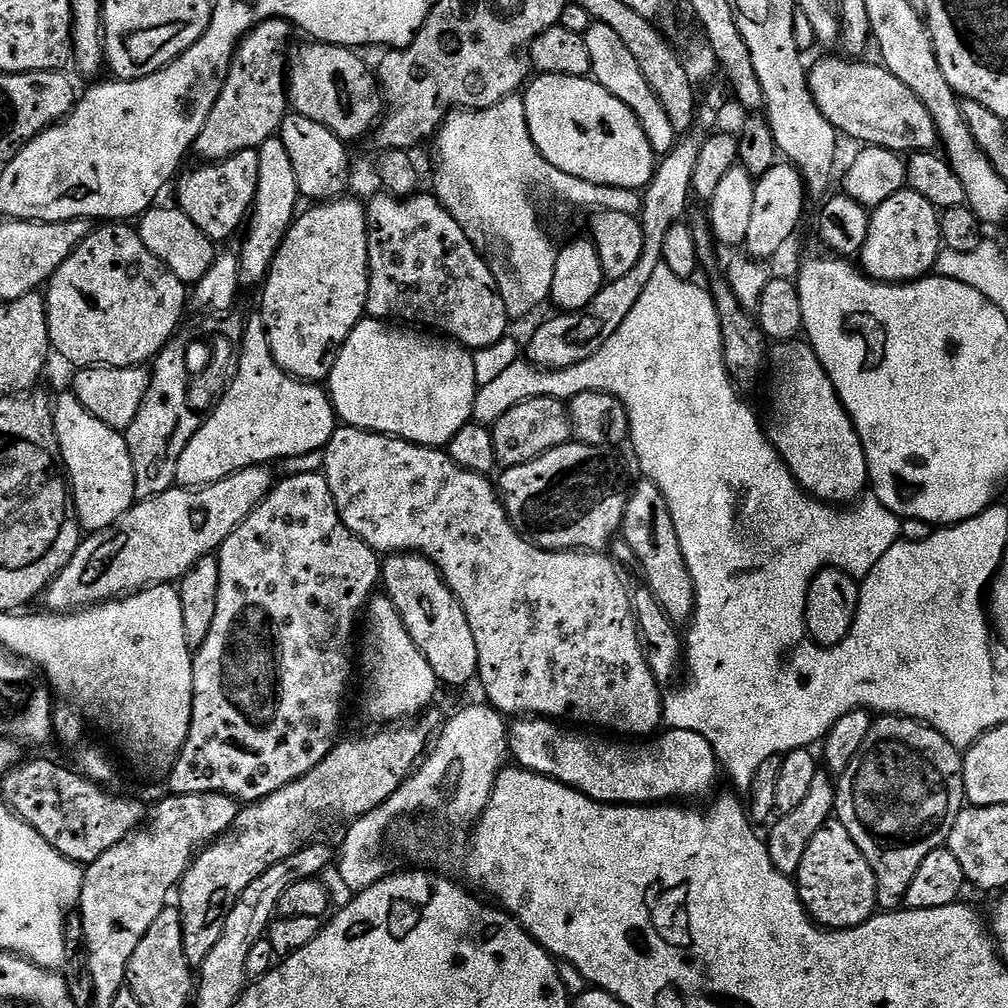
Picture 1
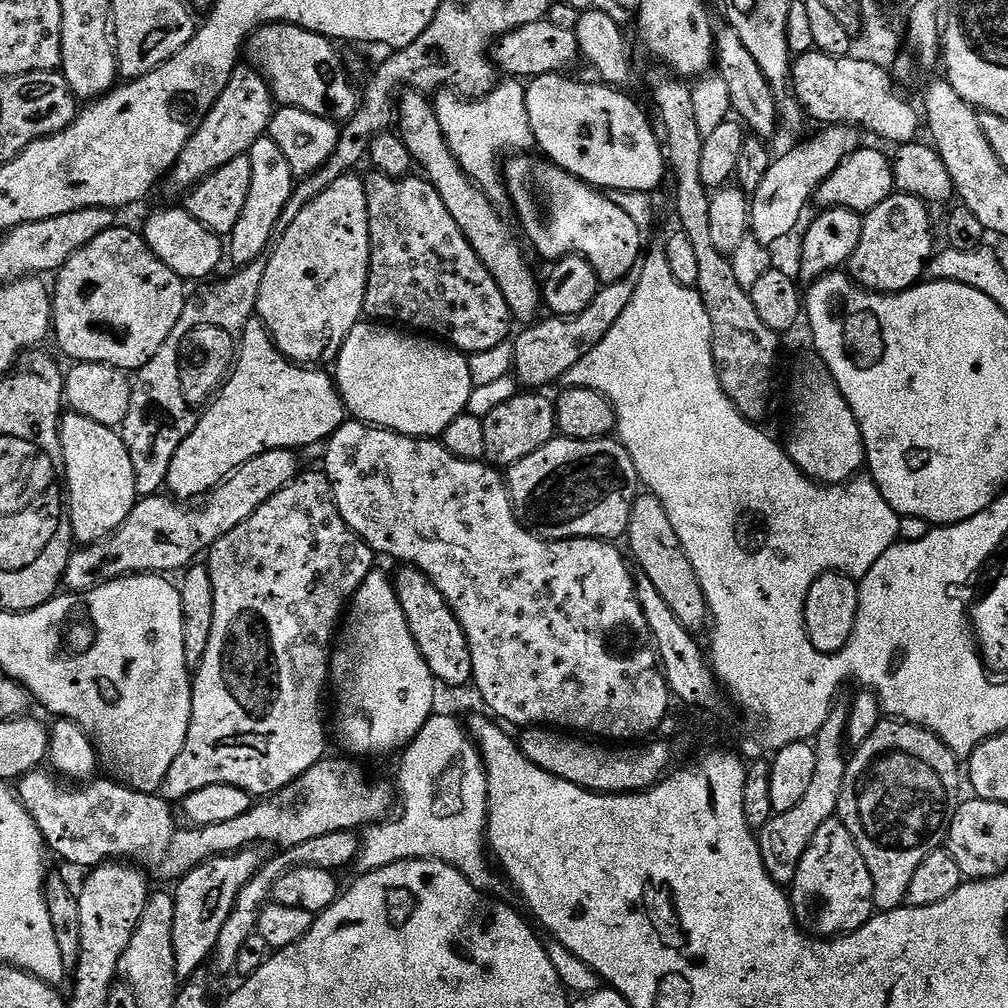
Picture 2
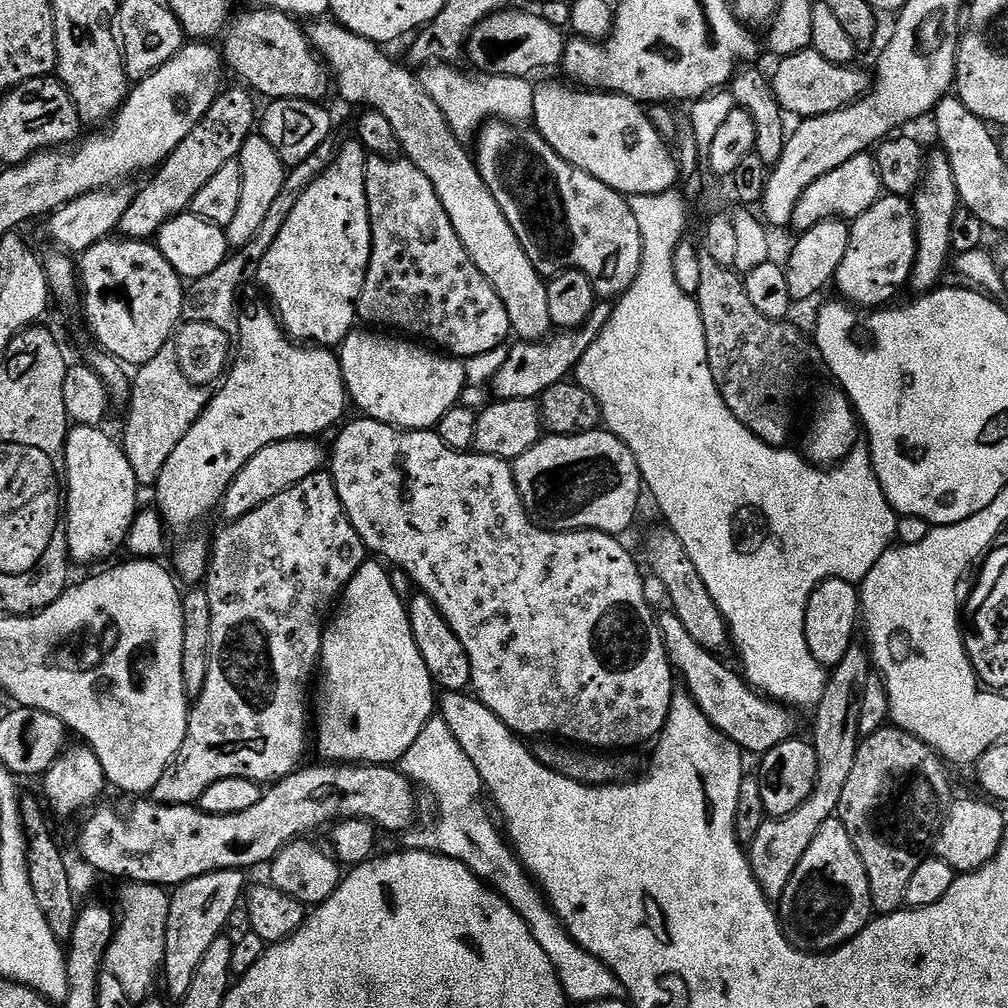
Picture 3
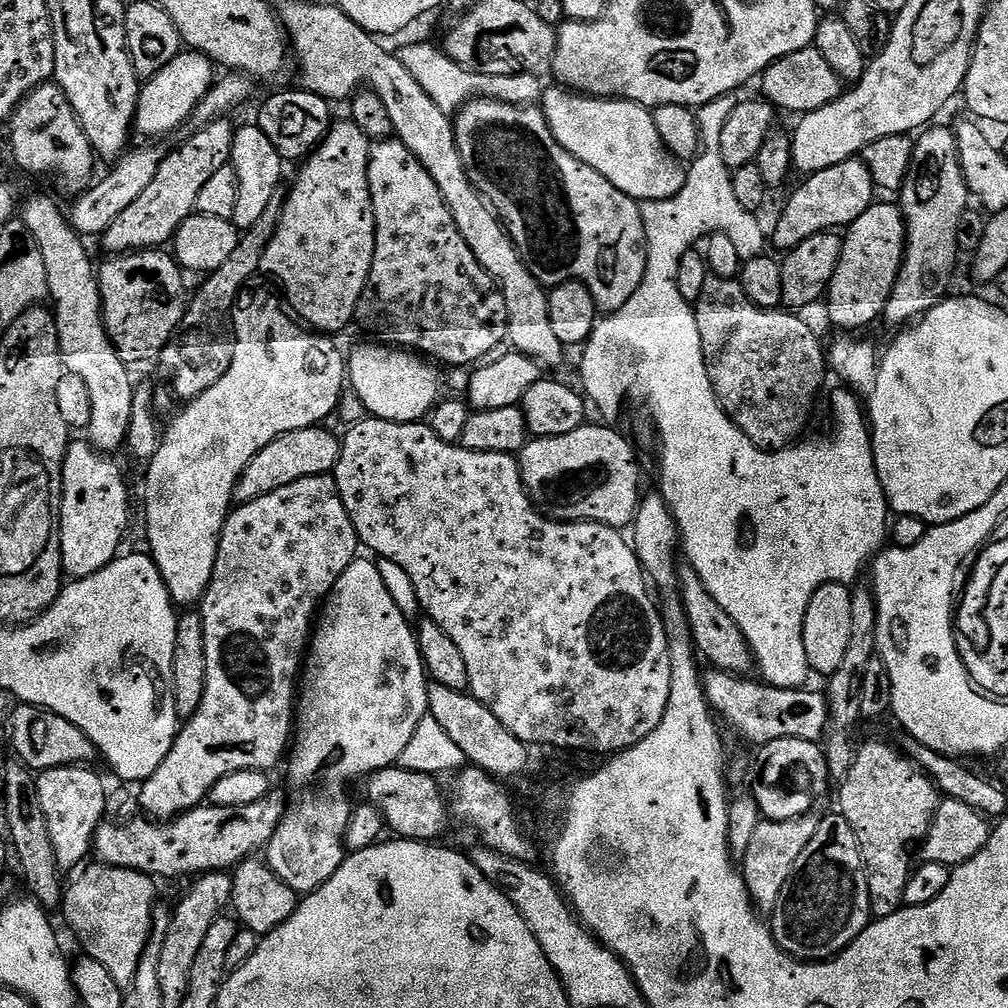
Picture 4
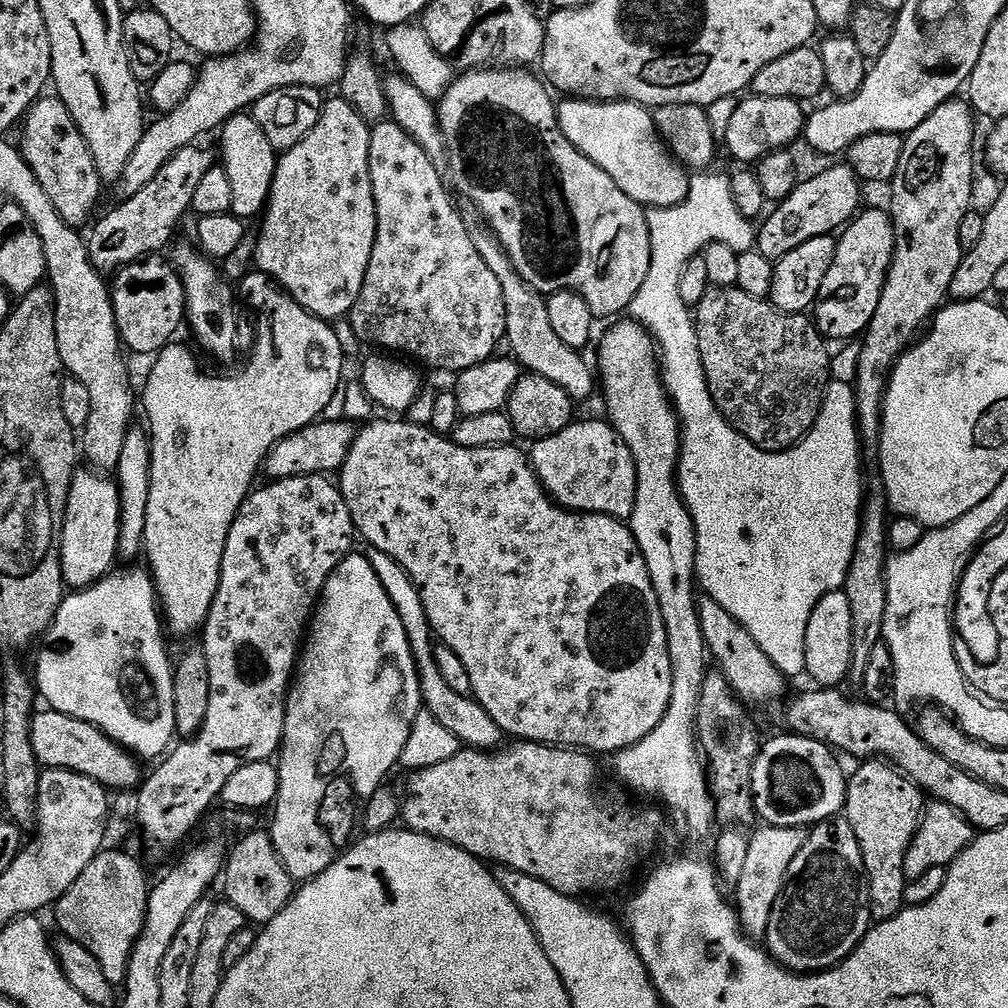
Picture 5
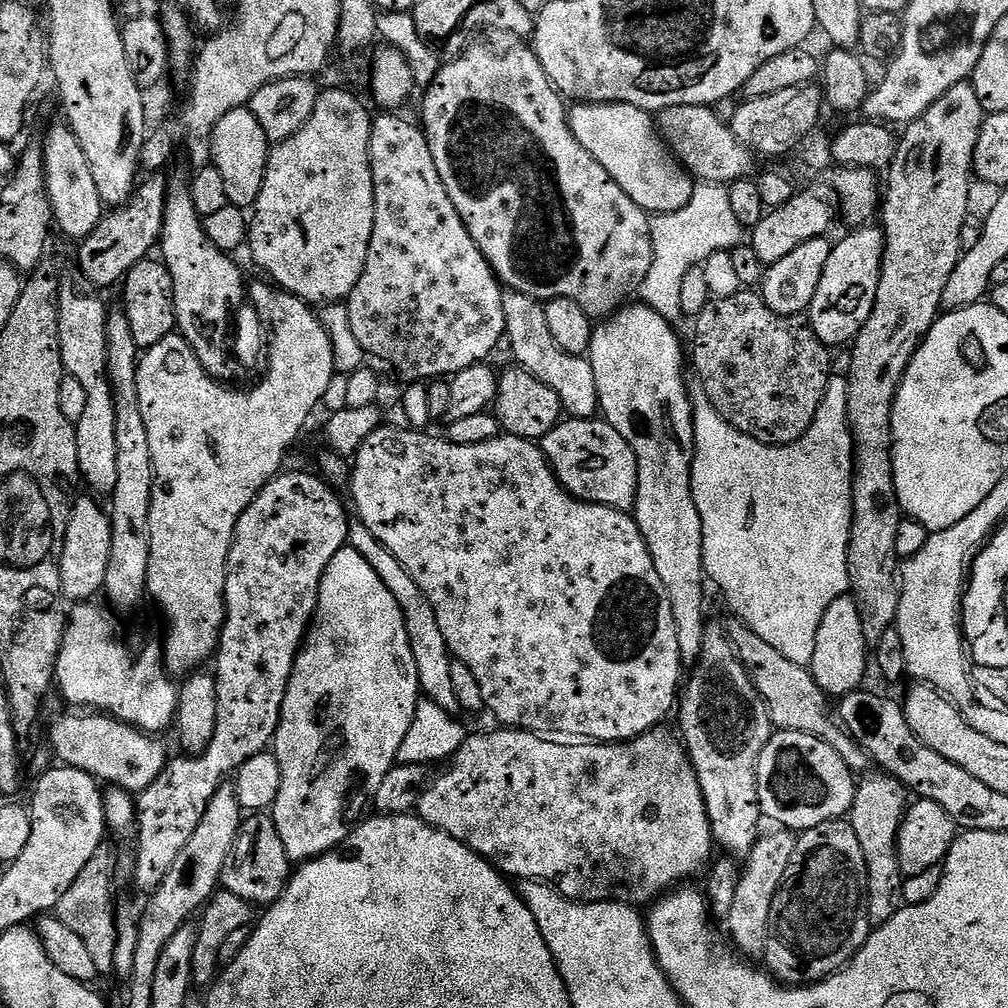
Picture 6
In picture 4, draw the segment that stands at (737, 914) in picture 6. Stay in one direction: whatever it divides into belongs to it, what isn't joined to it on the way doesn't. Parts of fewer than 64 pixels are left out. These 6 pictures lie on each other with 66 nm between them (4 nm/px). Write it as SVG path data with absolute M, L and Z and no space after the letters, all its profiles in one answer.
M816 814L789 820L761 819L742 861L742 875L748 893L761 913L771 913L772 907L778 902L778 894L782 894L782 886L786 886L794 870L794 862L798 862L802 850L806 850L810 838L814 838L814 830L818 830L820 822L821 817Z

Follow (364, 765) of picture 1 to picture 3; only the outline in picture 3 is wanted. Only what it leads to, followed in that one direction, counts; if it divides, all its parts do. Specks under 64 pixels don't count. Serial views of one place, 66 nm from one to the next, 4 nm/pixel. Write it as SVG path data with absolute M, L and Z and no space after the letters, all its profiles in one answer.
M237 870L234 872L211 872L202 874L202 878L187 880L179 885L170 896L170 914L166 922L166 954L164 955L164 967L162 969L162 984L168 987L168 992L173 996L173 1001L178 1002L190 990L190 982L194 982L194 970L198 970L202 958L206 955L206 950L210 950L210 945L214 943L214 938L225 931L228 919L232 916L232 911L236 908L236 903L241 903L246 892L244 884L245 873Z

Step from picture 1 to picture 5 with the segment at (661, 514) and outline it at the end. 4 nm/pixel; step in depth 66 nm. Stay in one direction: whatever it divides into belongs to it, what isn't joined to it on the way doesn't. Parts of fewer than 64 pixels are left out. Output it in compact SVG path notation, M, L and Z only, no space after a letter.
M701 599L696 609L702 626L702 638L708 647L708 655L714 661L715 667L727 677L733 691L748 702L754 700L772 704L775 700L783 701L786 677L778 670L778 666L774 666L774 662L770 662L762 646L758 646L758 642L748 633L748 628L738 623L722 606L718 606L718 602L713 600Z

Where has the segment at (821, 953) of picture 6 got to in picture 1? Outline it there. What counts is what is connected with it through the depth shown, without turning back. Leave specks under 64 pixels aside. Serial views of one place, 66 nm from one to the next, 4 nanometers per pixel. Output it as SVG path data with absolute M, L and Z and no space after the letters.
M835 818L827 820L822 830L810 838L810 846L806 846L806 858L802 858L802 866L795 874L794 883L800 889L800 901L804 903L808 915L817 925L826 928L853 928L870 919L878 908L874 870L870 870L870 862L866 862L858 846L854 846L854 838L850 838L846 826L842 826L842 822Z

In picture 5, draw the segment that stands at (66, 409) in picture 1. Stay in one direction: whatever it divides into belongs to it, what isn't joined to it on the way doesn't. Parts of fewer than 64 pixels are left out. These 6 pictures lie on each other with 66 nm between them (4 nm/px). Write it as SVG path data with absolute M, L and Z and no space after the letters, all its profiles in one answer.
M96 470L77 471L72 477L70 494L64 511L64 525L60 539L60 565L64 583L69 589L79 590L97 584L99 580L113 571L115 560L120 556L120 488L115 479L106 477Z

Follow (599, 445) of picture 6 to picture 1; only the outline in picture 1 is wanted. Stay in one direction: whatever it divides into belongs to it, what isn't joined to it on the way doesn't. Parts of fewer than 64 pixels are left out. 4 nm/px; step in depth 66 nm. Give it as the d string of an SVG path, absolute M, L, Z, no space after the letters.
M569 442L558 446L554 450L550 450L546 454L542 454L538 458L534 458L530 462L526 462L522 466L514 466L513 468L503 469L499 474L498 491L500 498L504 502L504 509L508 511L508 520L515 526L516 531L521 536L525 536L530 543L538 548L547 548L550 552L571 552L573 550L604 550L609 547L610 541L621 531L624 523L624 511L628 505L628 497L630 495L630 483L624 477L624 472L620 469L620 464L615 460L611 451L603 448L595 448L589 444L579 442Z

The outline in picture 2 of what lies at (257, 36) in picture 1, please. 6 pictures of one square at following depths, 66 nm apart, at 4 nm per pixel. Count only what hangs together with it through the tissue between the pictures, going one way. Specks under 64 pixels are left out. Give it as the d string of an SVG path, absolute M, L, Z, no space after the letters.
M237 66L232 69L232 77L226 90L222 90L210 114L206 114L190 142L186 142L182 154L178 154L178 162L166 177L166 185L168 184L170 191L180 192L179 194L191 192L210 174L214 174L214 170L226 166L226 162L248 155L254 142L266 135L274 111L272 92L268 88L267 80L255 67L244 67Z

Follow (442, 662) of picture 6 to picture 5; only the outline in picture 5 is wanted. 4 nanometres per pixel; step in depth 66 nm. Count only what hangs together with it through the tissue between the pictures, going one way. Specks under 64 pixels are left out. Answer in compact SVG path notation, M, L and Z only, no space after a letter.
M368 548L366 555L370 566L374 566L374 574L382 578L382 586L386 586L386 594L390 594L390 602L394 602L402 618L402 626L406 626L406 634L414 654L416 669L420 675L420 698L423 707L430 714L434 714L438 722L442 722L442 726L450 730L450 734L457 736L461 745L481 750L499 749L502 744L502 733L500 727L494 722L494 718L490 718L490 714L486 714L486 710L482 710L482 706L477 704L475 699L462 694L454 694L454 690L446 686L446 678L442 678L436 661L437 645L434 643L430 618L426 614L426 606L422 606L420 592L414 586L410 574L406 574L406 570L402 570L402 566L398 566L398 562L390 558L390 554L382 554L376 548Z

